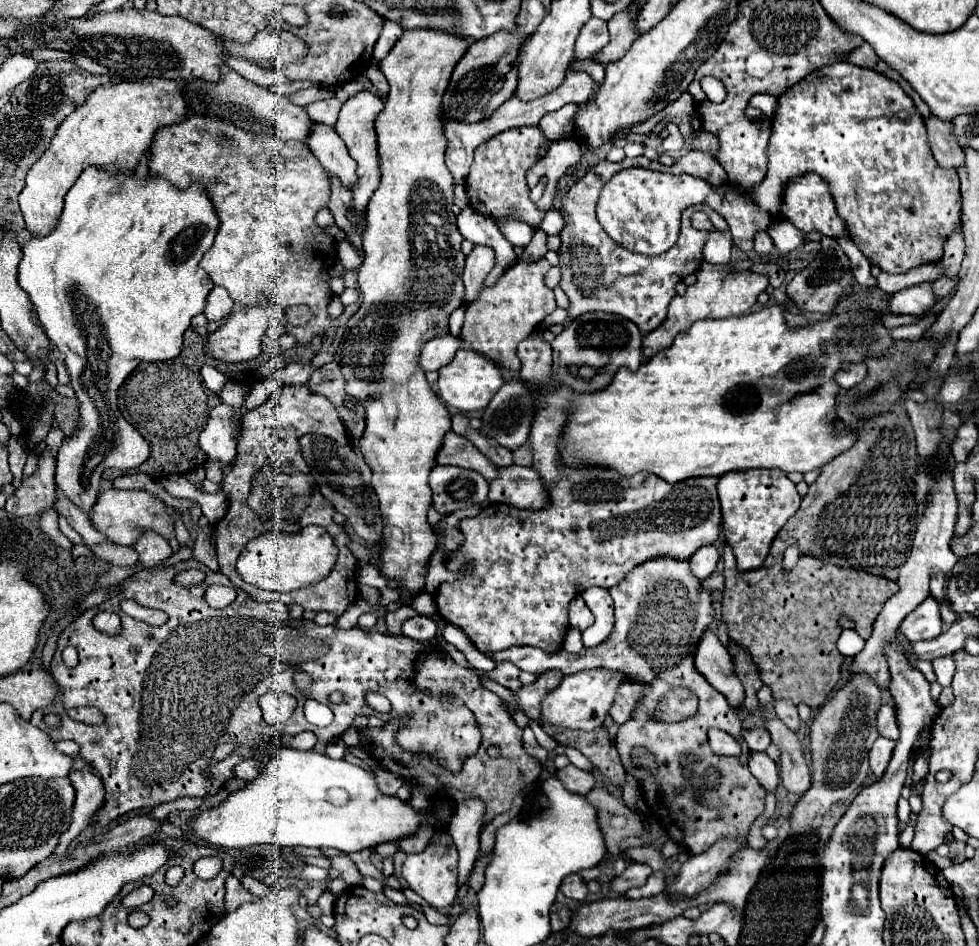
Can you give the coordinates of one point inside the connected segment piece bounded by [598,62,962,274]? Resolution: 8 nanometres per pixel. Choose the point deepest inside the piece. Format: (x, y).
(859, 130)

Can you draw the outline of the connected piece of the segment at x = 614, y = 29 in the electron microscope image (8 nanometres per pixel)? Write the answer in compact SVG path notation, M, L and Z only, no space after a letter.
M632 2L632 6L624 10L624 14L616 14L616 18L608 20L610 42L596 54L594 62L608 64L608 62L620 60L638 36L634 32L634 26L636 26L636 4Z

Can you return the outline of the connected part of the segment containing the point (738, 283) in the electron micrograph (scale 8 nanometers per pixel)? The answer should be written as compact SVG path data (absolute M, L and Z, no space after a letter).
M702 262L696 276L698 276L696 284L688 286L684 296L674 296L672 298L664 324L660 324L656 330L652 330L650 334L644 336L644 342L642 342L644 358L650 358L656 352L670 346L672 340L676 338L676 334L688 330L688 326L692 326L696 320L730 318L730 316L746 314L756 304L758 294L768 288L768 276L756 274L748 268L734 266L734 264L708 264L708 262Z

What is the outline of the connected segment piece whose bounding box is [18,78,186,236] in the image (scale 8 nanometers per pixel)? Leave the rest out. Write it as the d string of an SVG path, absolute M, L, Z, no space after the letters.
M144 78L96 88L86 102L56 128L50 146L28 170L26 186L18 198L28 232L44 236L56 226L64 196L86 166L94 164L112 172L134 172L138 160L148 154L156 130L184 120L184 114L184 96L180 94L180 84L174 80Z

